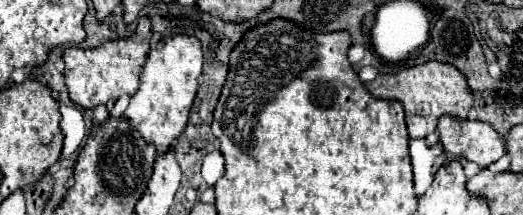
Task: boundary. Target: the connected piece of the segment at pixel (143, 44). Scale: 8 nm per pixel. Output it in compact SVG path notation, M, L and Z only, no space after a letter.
M143 16L139 18L135 36L107 40L97 48L67 46L63 52L65 60L63 76L71 100L83 108L95 108L99 102L107 104L109 98L117 100L121 94L135 94L139 88L139 72L149 52L149 40L151 40L151 18Z

